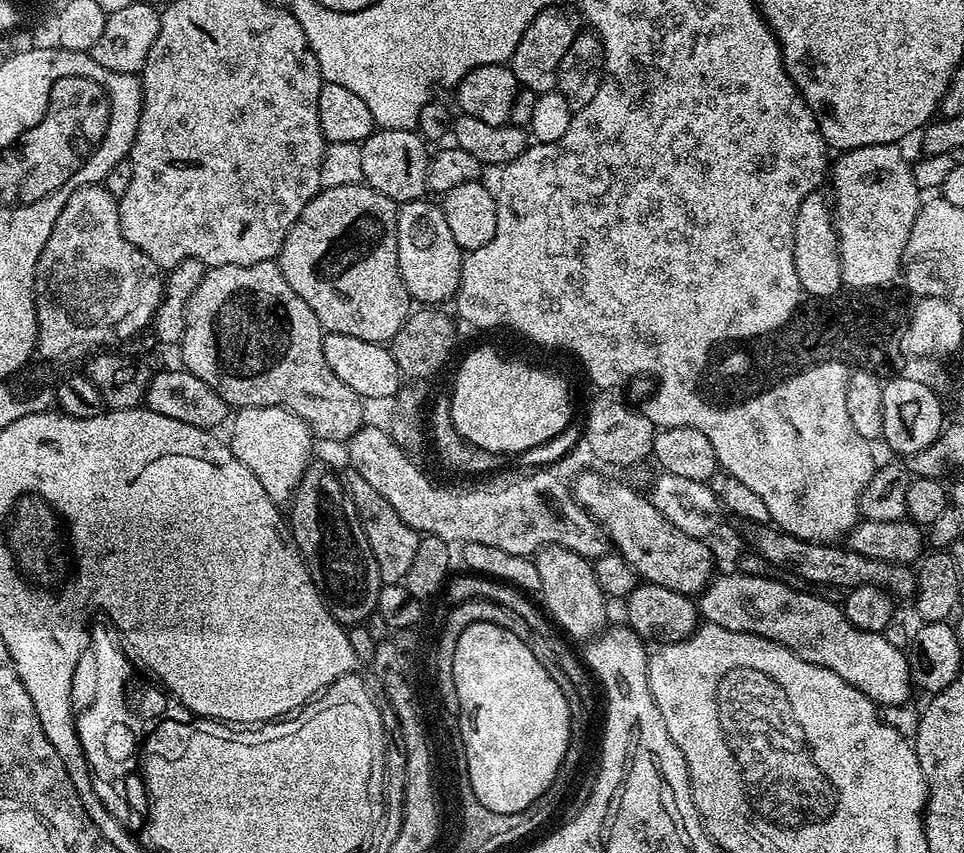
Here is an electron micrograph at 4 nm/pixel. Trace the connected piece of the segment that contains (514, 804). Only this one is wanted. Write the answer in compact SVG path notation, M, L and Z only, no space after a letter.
M474 622L474 626L466 626L466 630L462 630L462 634L458 638L458 646L454 646L452 669L454 670L454 686L460 703L458 740L463 745L462 758L468 763L466 771L472 792L478 798L478 802L482 802L482 806L486 806L486 810L494 810L494 814L518 814L522 810L526 810L526 806L534 803L554 782L555 776L561 772L568 743L572 741L572 711L568 705L566 694L562 694L558 682L554 682L552 673L545 670L543 659L532 653L532 648L528 643L529 641L525 637L510 634L510 630L506 630L502 626L494 626L490 622Z

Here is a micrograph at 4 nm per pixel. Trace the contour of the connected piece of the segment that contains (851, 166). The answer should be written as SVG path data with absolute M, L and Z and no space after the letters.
M896 144L851 148L833 163L830 172L833 216L845 287L876 288L895 276L897 279L901 271L922 197L910 162L899 148Z

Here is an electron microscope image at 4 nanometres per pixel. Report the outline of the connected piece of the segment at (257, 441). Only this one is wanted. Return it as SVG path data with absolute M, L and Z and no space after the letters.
M280 407L239 408L231 424L232 432L228 437L231 452L258 478L272 501L278 506L289 503L312 462L310 456L314 437L308 424L293 412Z

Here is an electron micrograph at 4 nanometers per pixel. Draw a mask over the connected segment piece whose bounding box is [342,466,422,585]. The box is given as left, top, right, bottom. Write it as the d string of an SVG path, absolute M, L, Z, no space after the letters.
M351 466L345 467L345 472L342 472L342 483L358 510L359 519L364 516L370 518L372 514L376 514L376 518L370 524L360 525L370 542L370 550L378 562L381 581L385 585L401 583L404 575L410 570L411 563L414 562L418 542L422 539L421 533L406 526L406 522L398 518L398 510L394 510L394 506L390 506L390 502L386 502L386 498L382 498L382 494L378 494L378 490L374 490L374 486L370 486L370 482L366 482L362 474L358 474L358 470L354 470Z

